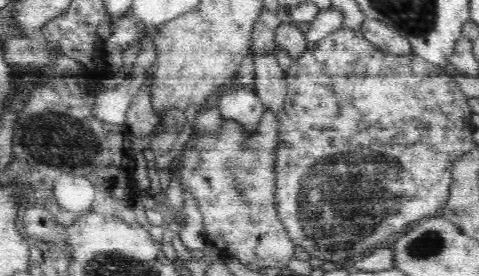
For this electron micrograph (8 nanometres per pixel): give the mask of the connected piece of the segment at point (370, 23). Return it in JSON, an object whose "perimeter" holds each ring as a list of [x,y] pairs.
{"perimeter":[[[365,19],[360,24],[359,31],[377,50],[384,51],[385,54],[399,55],[411,52],[410,42],[381,21]]]}

